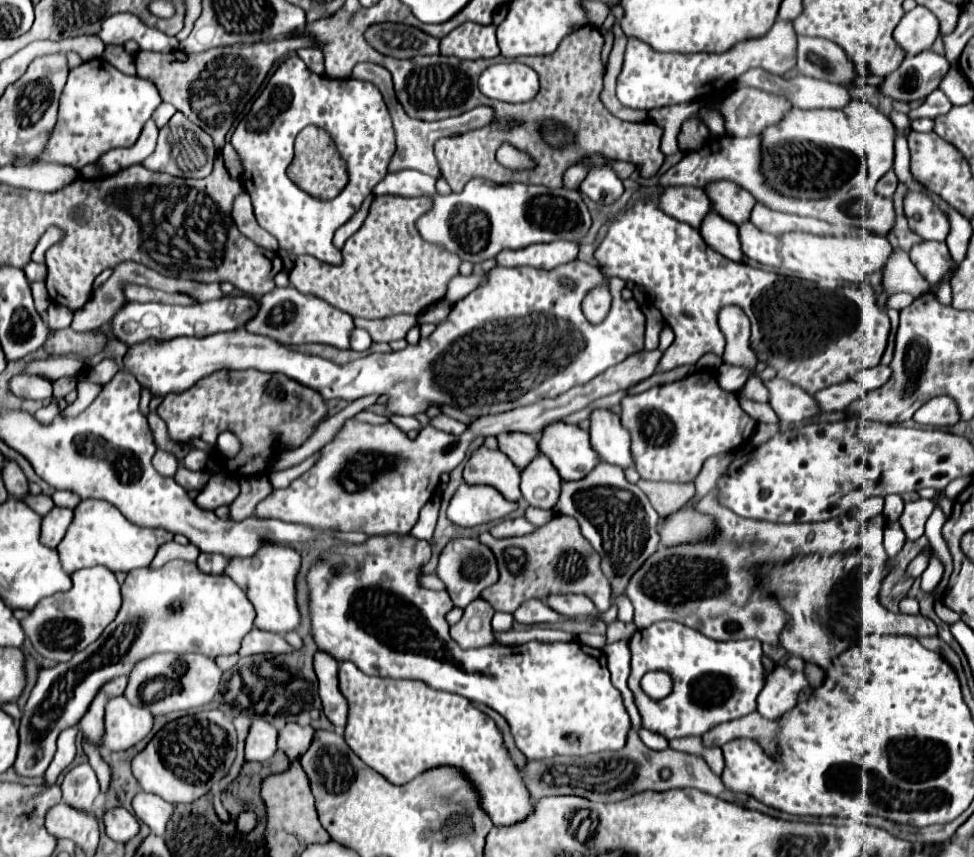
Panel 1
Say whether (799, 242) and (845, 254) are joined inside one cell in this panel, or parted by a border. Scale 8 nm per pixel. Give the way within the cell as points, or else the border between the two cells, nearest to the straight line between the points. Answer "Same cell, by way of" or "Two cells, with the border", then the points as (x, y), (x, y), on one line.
Same cell, by way of (822, 248)

